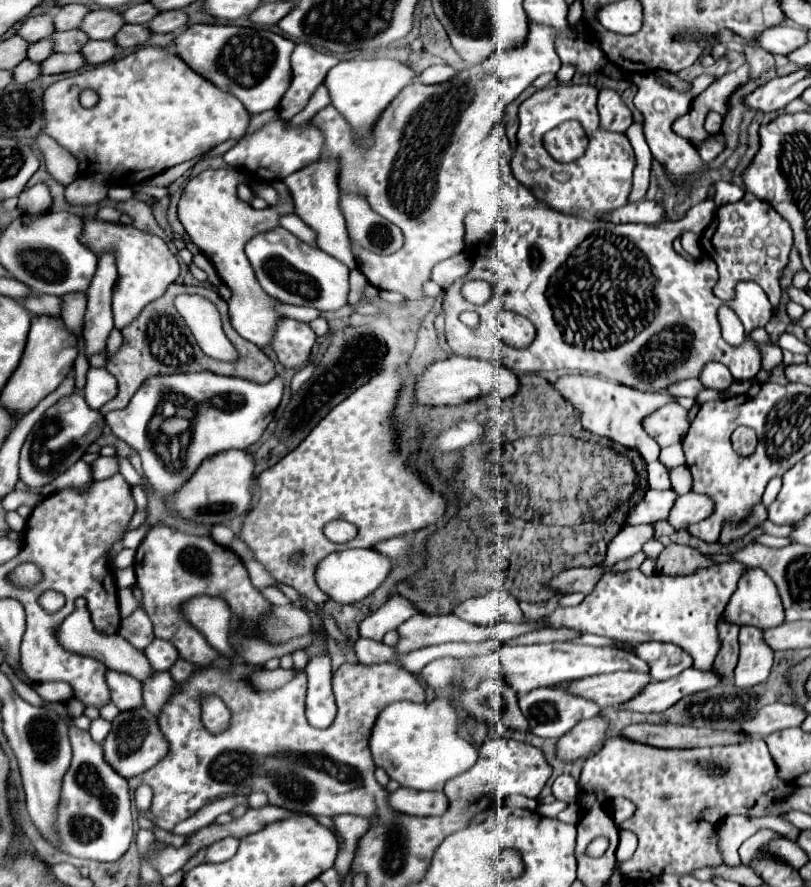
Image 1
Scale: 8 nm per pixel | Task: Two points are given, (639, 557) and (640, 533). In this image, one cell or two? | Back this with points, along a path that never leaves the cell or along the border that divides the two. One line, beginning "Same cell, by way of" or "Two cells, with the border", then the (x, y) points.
Two cells, with the border (609, 567), (611, 565), (614, 565), (617, 561), (633, 556), (634, 554), (636, 554), (636, 552), (643, 551)

